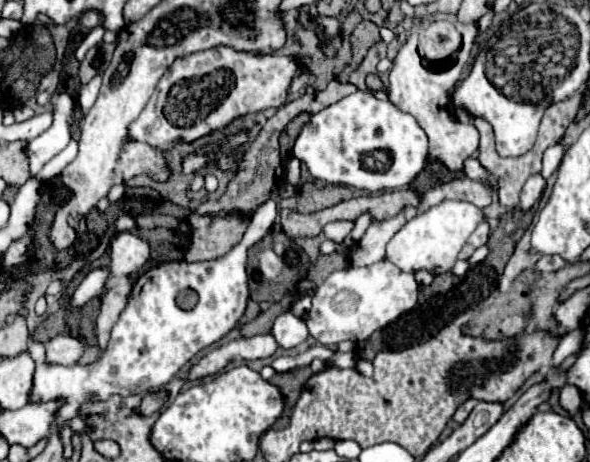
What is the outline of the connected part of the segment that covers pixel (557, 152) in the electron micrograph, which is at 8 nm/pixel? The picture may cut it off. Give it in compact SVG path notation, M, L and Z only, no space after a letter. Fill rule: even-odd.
M563 138L557 142L557 144L553 144L553 146L549 146L545 152L543 152L543 168L541 168L541 176L543 178L549 178L555 170L557 170L557 166L559 166L559 162L561 162L561 158L563 158L563 154L565 154L565 144L563 144Z

